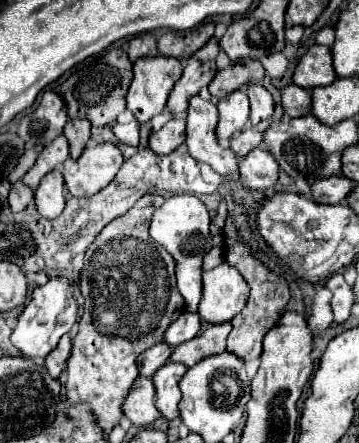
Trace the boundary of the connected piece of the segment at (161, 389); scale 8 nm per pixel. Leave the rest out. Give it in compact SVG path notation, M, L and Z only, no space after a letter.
M168 361L152 377L154 387L156 387L156 407L166 419L178 417L178 403L180 403L180 397L182 397L178 383L184 377L186 371L188 371L186 365Z

